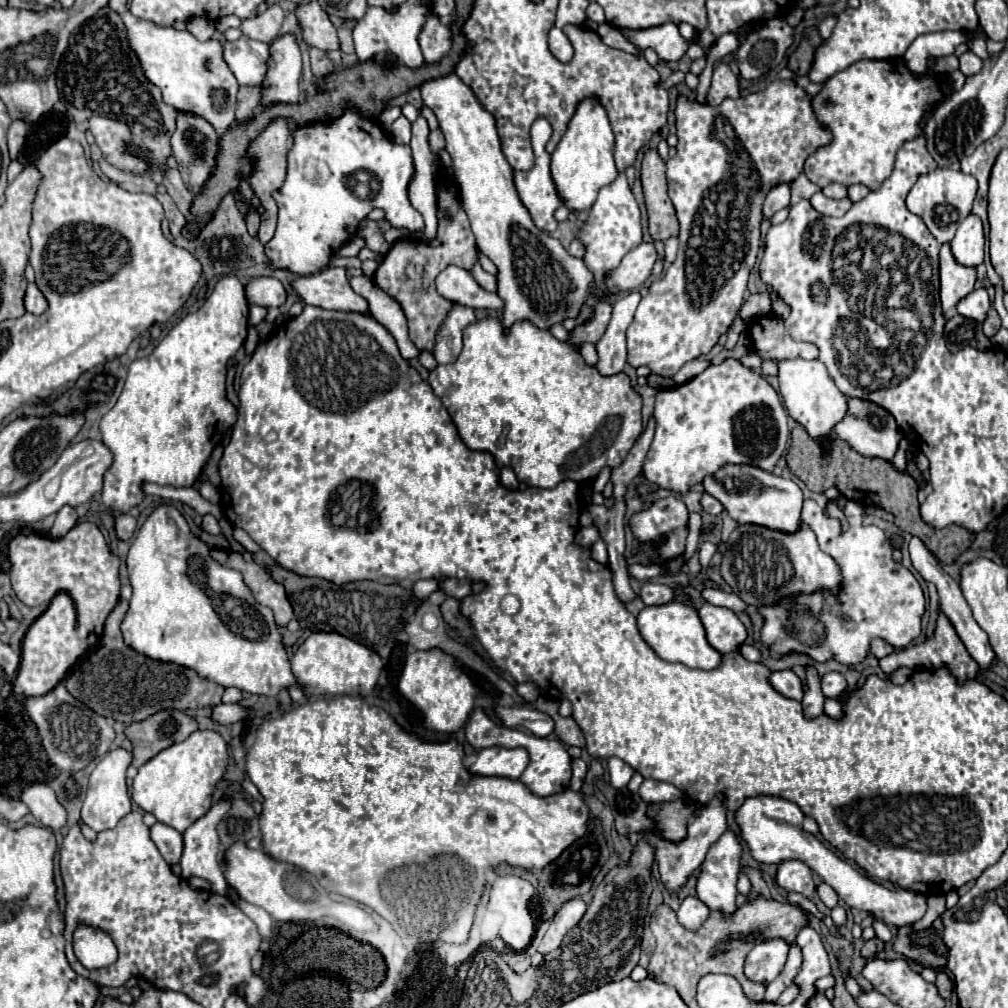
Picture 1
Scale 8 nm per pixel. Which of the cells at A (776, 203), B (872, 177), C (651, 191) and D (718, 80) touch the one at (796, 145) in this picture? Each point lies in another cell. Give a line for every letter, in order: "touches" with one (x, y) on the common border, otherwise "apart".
A: touches (768, 193)
B: touches (826, 126)
C: touches (671, 200)
D: touches (722, 101)

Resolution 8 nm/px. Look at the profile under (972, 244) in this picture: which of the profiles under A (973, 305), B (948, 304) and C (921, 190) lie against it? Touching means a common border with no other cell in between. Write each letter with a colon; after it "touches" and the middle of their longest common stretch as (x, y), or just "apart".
A: apart
B: touches (957, 261)
C: touches (957, 227)

